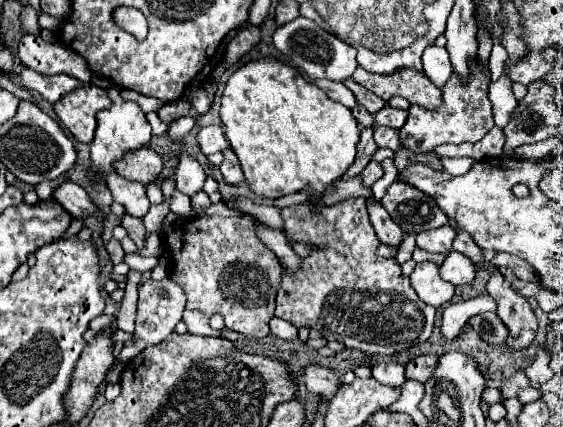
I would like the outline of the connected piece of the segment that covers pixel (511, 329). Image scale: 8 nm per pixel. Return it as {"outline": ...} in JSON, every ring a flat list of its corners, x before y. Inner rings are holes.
{"outline":[[494,268,486,284,486,292,496,300,496,314,508,328,506,344,512,348,526,348,532,344,538,324,528,300,512,288,514,280,516,274,512,268]]}

